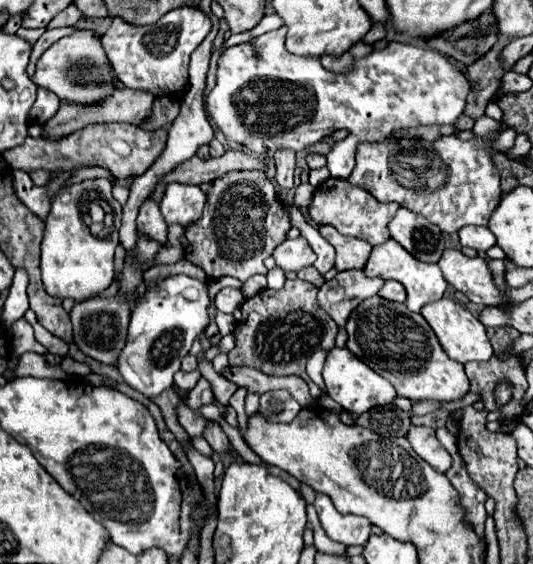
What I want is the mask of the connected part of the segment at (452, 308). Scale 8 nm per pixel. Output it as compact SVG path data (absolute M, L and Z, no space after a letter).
M444 298L444 300L438 300L438 302L432 302L432 304L426 304L422 308L422 316L430 322L430 326L434 328L444 352L460 362L460 364L466 364L470 360L478 360L478 362L486 362L492 358L494 350L490 346L490 340L486 336L486 326L482 326L482 322L470 312L466 310L466 306L462 306L460 302L454 302L450 298Z

